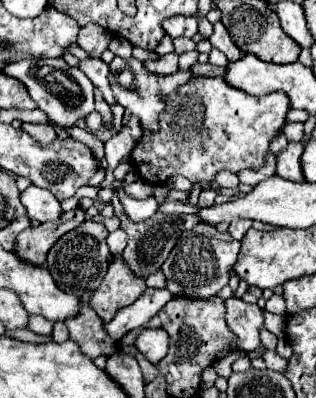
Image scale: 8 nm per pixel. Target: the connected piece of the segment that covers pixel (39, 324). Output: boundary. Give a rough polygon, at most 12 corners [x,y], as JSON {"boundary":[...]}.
{"boundary":[[30,316],[30,330],[50,336],[52,320]]}

